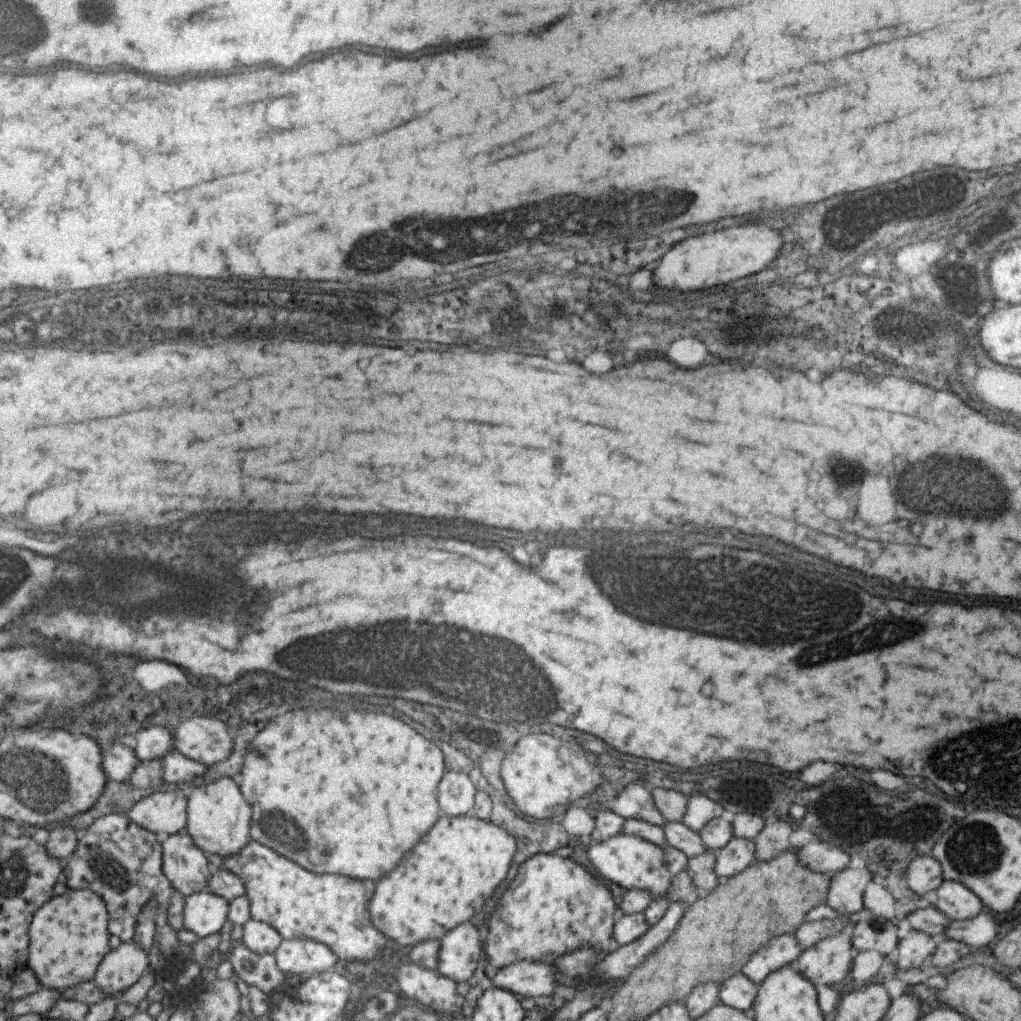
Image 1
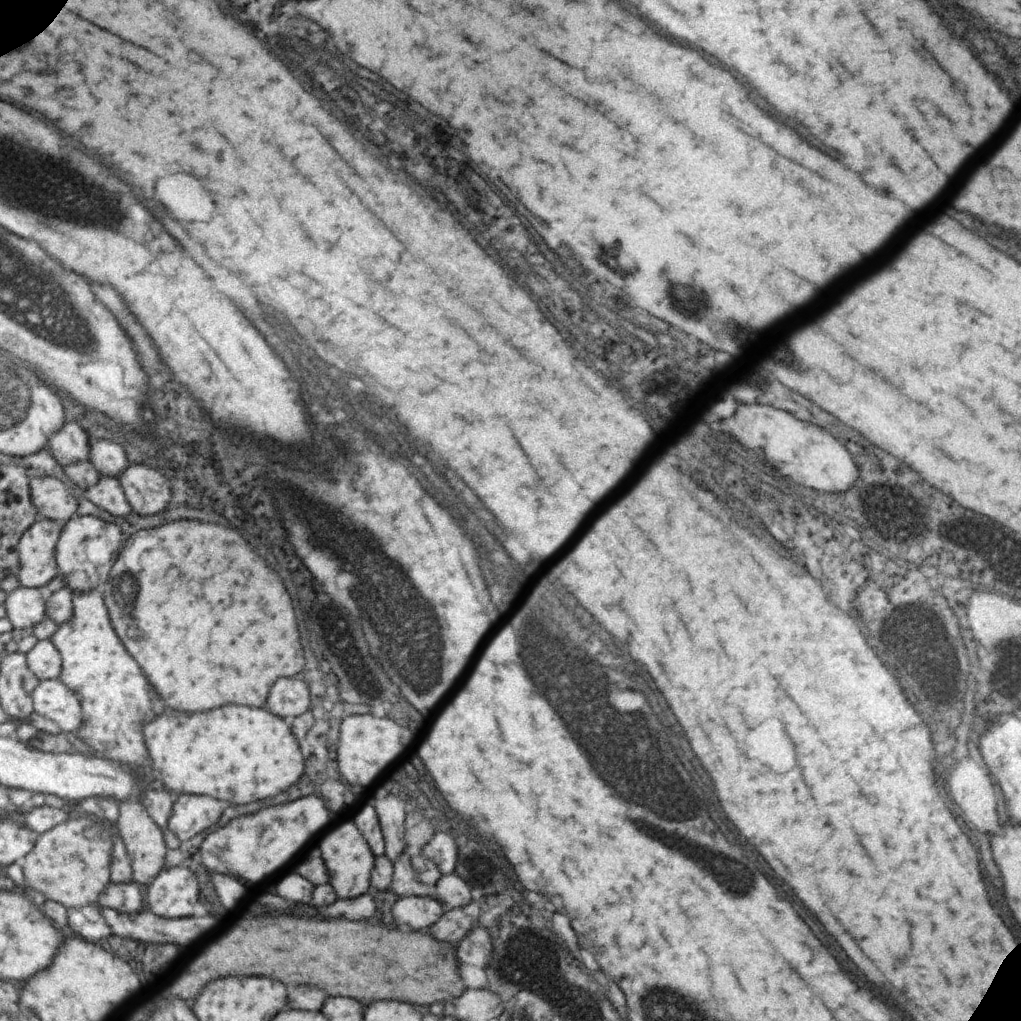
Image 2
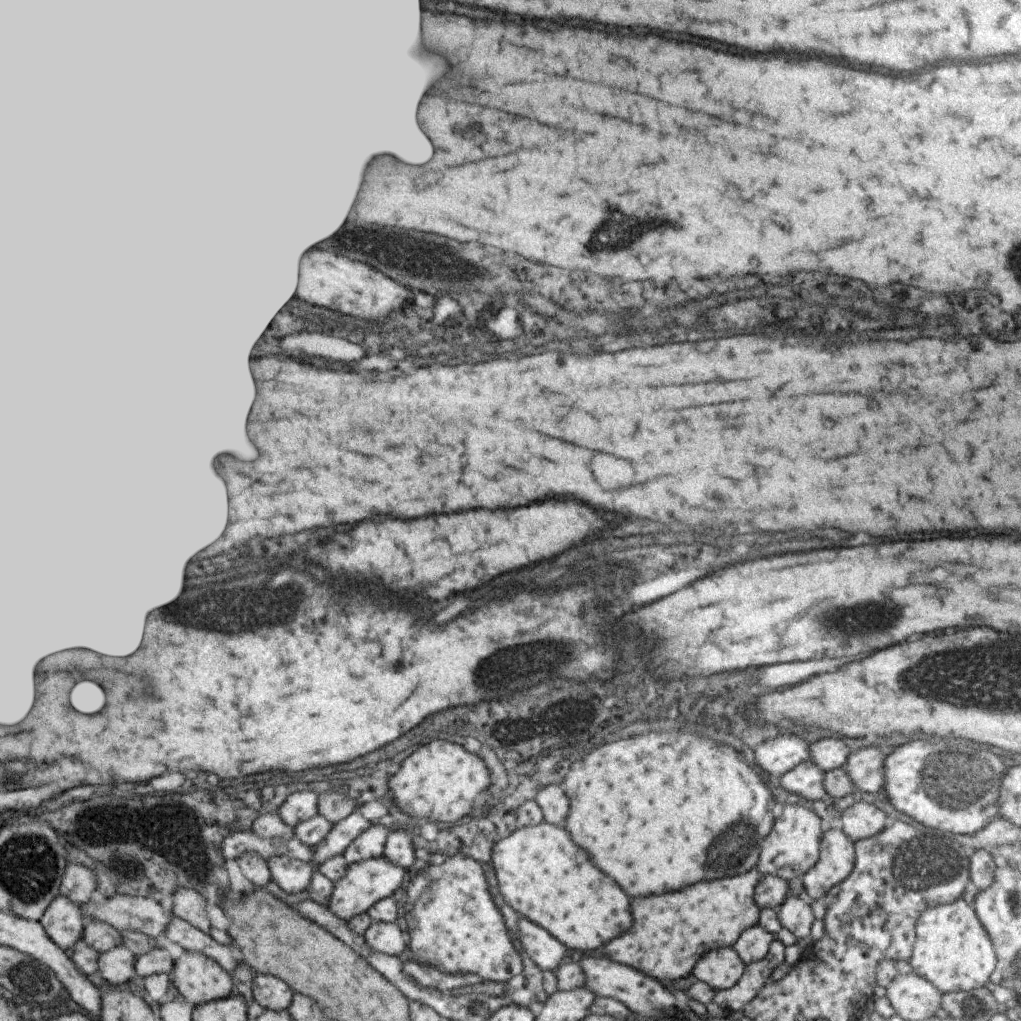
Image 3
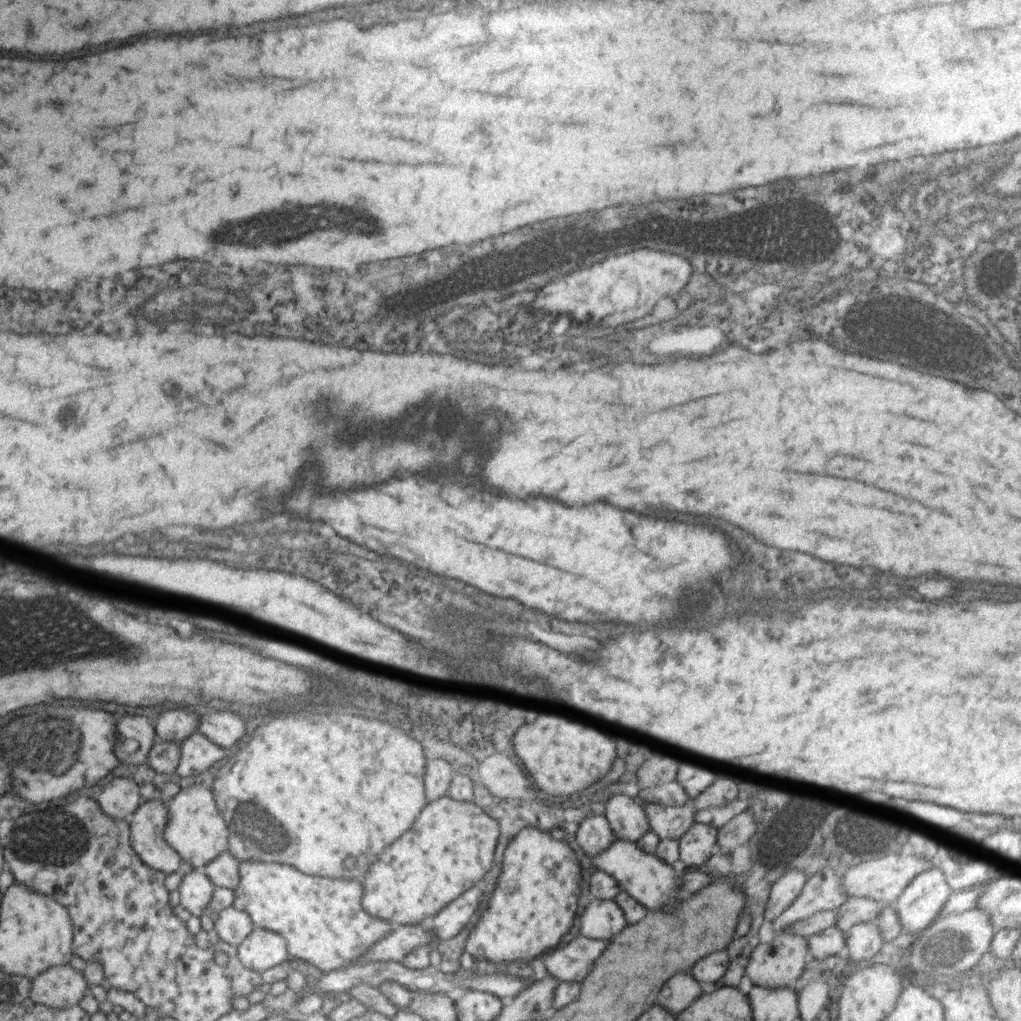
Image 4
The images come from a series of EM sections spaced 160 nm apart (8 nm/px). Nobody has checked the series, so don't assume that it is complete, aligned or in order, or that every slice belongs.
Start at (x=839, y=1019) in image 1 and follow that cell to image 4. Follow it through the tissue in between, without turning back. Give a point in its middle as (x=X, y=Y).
(x=867, y=997)

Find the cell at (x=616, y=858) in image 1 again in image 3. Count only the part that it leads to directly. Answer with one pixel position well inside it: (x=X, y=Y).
(x=372, y=880)

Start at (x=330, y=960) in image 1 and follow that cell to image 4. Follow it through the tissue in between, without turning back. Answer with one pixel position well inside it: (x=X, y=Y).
(x=259, y=951)

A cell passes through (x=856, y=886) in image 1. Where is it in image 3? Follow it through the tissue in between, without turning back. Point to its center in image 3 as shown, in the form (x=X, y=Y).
(x=189, y=906)

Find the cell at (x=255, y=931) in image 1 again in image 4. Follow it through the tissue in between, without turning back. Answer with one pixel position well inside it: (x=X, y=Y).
(x=232, y=925)

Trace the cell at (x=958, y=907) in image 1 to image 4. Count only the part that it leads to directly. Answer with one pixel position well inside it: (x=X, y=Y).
(x=924, y=899)

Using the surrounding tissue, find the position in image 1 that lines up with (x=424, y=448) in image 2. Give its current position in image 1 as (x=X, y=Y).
(x=388, y=524)

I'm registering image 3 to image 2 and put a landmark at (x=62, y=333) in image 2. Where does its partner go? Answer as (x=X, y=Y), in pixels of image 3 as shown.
(x=964, y=689)

